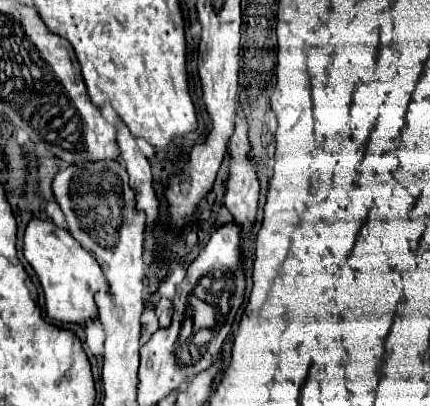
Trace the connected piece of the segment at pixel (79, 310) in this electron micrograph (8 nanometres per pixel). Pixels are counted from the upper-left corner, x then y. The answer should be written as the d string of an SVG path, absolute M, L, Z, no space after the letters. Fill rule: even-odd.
M32 219L24 231L24 257L36 271L44 295L48 317L62 323L84 323L96 315L94 293L108 289L98 261L54 221Z

